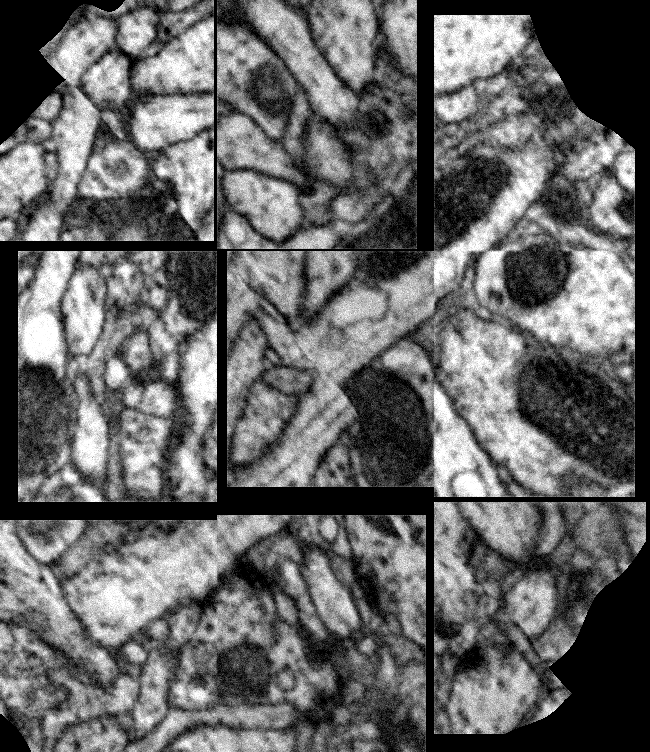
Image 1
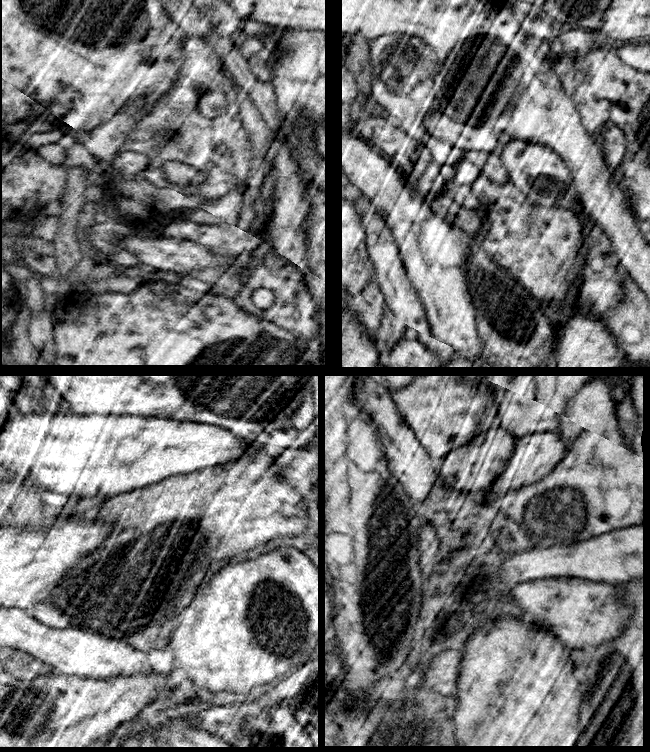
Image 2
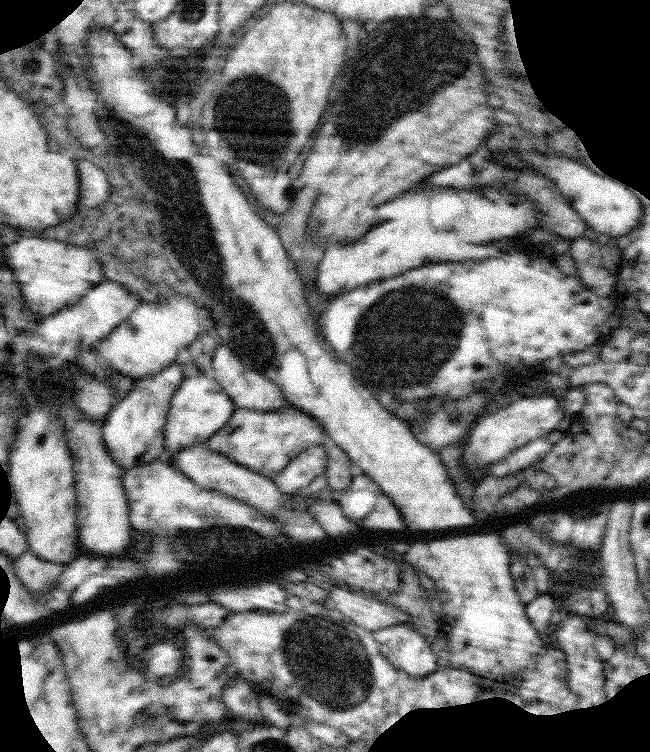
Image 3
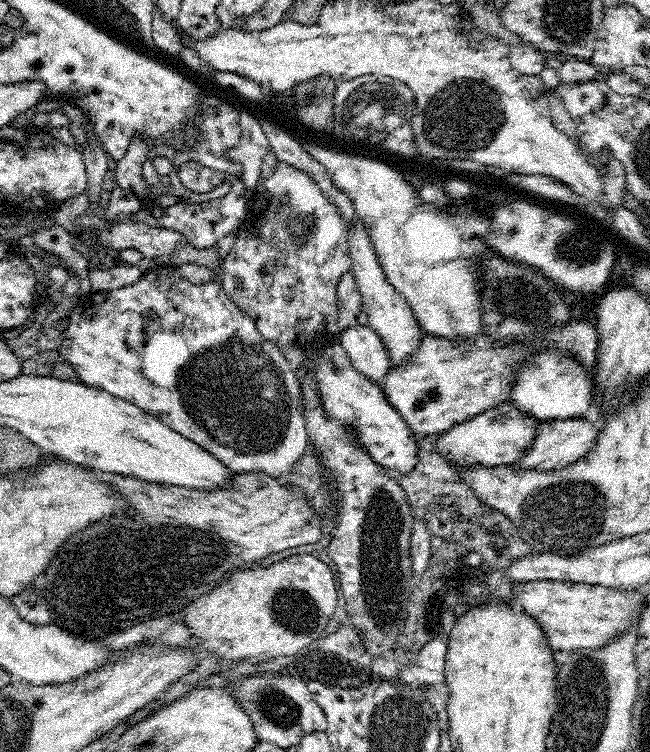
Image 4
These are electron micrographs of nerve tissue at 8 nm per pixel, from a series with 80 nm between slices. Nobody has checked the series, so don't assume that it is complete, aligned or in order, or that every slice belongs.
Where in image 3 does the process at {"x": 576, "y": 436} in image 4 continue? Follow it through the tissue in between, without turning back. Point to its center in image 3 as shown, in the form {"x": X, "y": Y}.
{"x": 133, "y": 435}

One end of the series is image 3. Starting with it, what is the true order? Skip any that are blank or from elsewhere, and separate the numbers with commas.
3, 1, 2, 4

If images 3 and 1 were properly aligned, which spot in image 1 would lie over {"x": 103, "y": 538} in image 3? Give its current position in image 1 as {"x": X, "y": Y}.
{"x": 156, "y": 122}

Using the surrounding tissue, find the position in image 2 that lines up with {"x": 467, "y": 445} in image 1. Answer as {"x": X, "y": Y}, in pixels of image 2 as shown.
{"x": 171, "y": 466}

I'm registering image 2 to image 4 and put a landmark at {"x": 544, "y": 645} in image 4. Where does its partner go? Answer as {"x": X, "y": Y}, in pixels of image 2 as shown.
{"x": 562, "y": 644}

